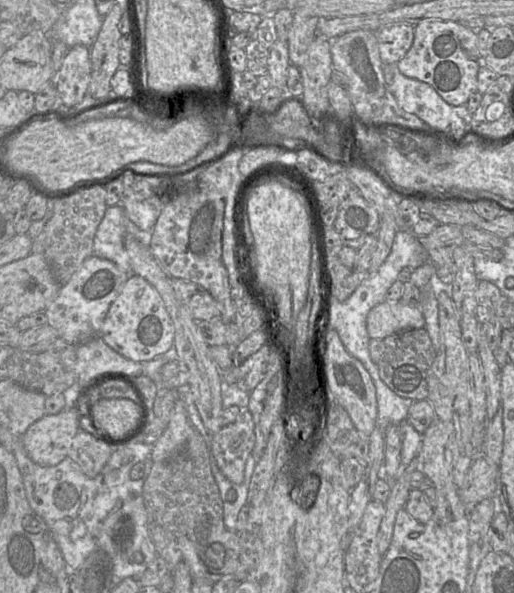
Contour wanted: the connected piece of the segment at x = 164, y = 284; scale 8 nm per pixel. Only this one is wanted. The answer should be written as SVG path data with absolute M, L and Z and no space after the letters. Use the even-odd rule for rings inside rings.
M126 233L124 247L131 261L131 272L145 278L159 293L174 324L173 347L178 358L189 370L188 387L206 429L217 433L223 427L222 391L224 377L210 356L209 345L205 342L197 321L220 317L219 305L212 295L196 283L170 277L153 255L150 246L142 244L132 233Z

